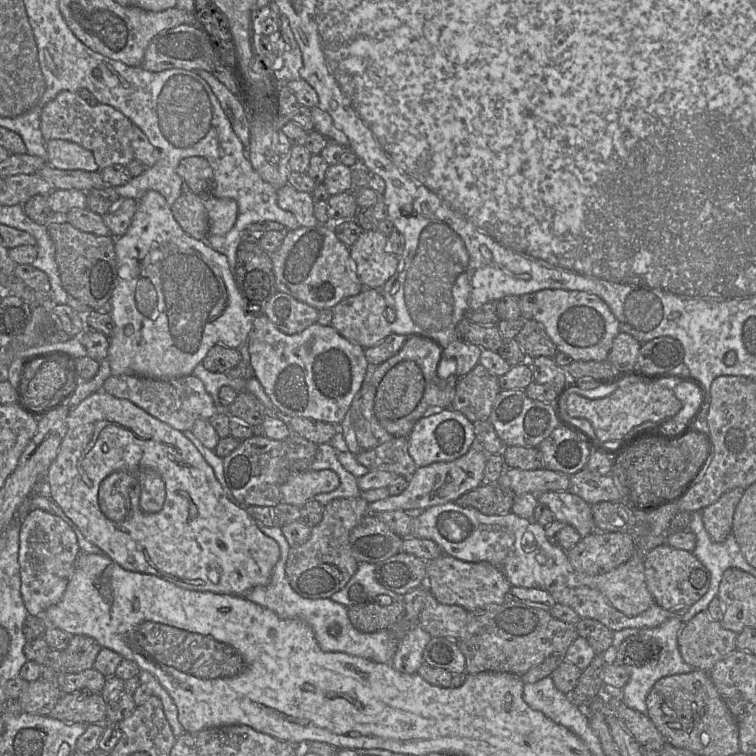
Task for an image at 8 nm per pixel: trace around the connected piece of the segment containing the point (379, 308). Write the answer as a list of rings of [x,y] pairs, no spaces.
[[[364,288],[359,294],[341,300],[333,308],[332,326],[349,341],[370,348],[392,333],[395,311],[388,307],[382,289]]]

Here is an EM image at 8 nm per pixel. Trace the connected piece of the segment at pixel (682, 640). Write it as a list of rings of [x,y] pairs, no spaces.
[[[702,611],[684,623],[679,631],[679,652],[687,664],[709,672],[718,661],[736,649],[737,635]]]

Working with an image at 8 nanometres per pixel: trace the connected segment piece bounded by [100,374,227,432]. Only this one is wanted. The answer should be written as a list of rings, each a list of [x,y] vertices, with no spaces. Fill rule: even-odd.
[[[193,374],[167,380],[134,375],[111,375],[104,381],[100,391],[116,398],[131,401],[153,417],[181,432],[191,430],[196,420],[210,420],[212,417],[224,413],[227,409],[227,407],[217,405],[214,402],[202,381]]]

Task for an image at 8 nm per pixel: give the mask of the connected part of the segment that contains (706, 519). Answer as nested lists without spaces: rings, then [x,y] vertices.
[[[742,488],[731,489],[700,511],[704,527],[714,542],[725,540],[732,532],[734,511],[743,492]]]

